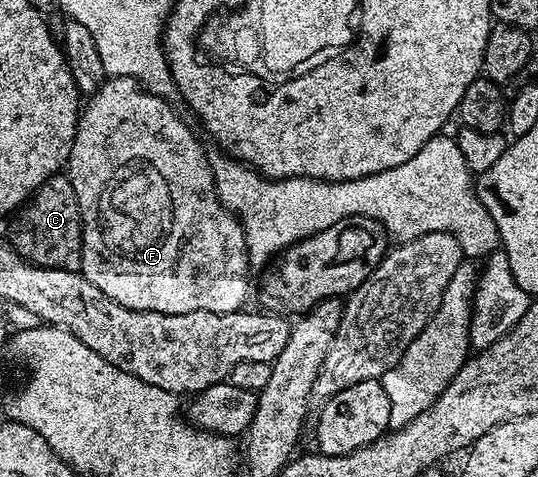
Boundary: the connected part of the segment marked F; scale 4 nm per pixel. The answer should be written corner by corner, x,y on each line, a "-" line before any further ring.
125,75
108,77
100,88
87,96
80,112
80,120
76,122
74,145
70,149
70,157
66,164
68,180
74,185
74,193
78,197
80,219
84,222
84,248
80,258
80,271
94,285
113,299
118,305
138,311
157,311
164,314
184,314
205,310
216,314
233,314
245,306
248,299
248,250
244,230
240,220
227,211
216,194
216,181
212,176
212,164
209,156
204,156
204,147
196,140
196,135
184,124
184,119
176,115
169,100
163,95
154,95
145,91
137,80

